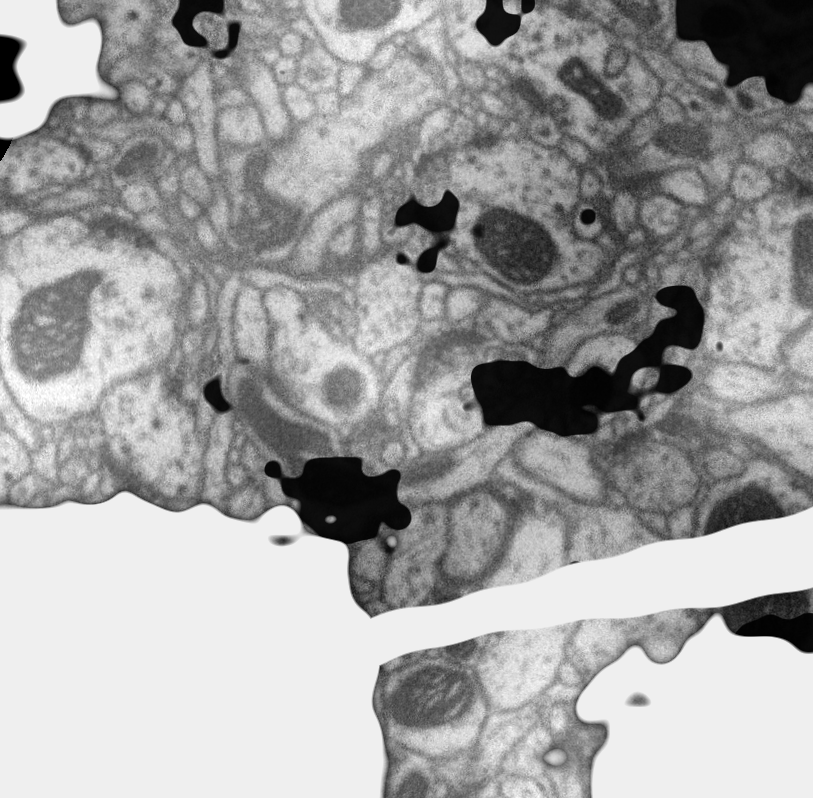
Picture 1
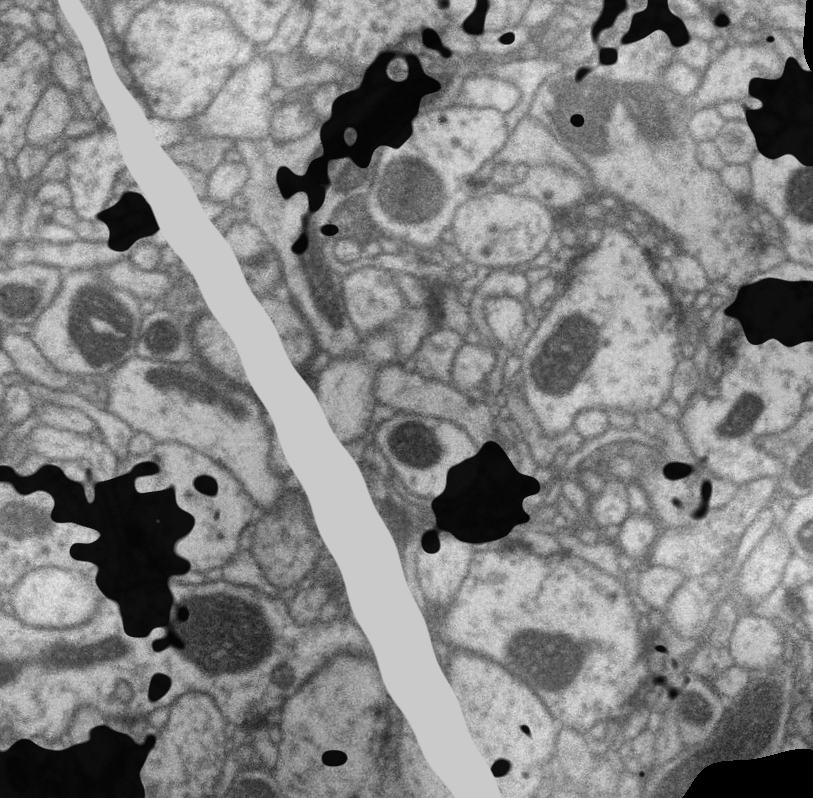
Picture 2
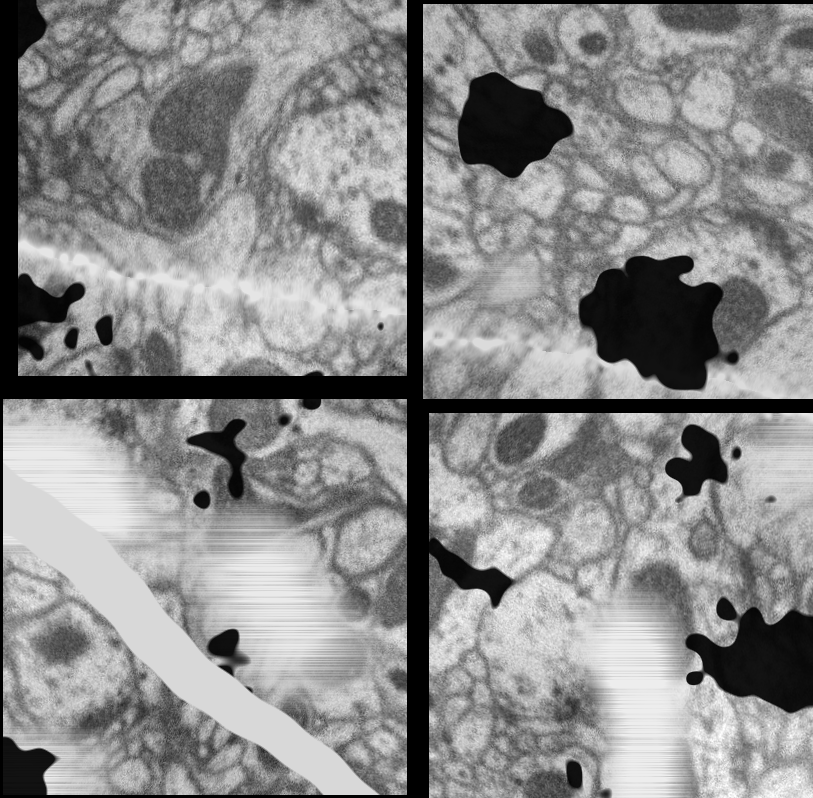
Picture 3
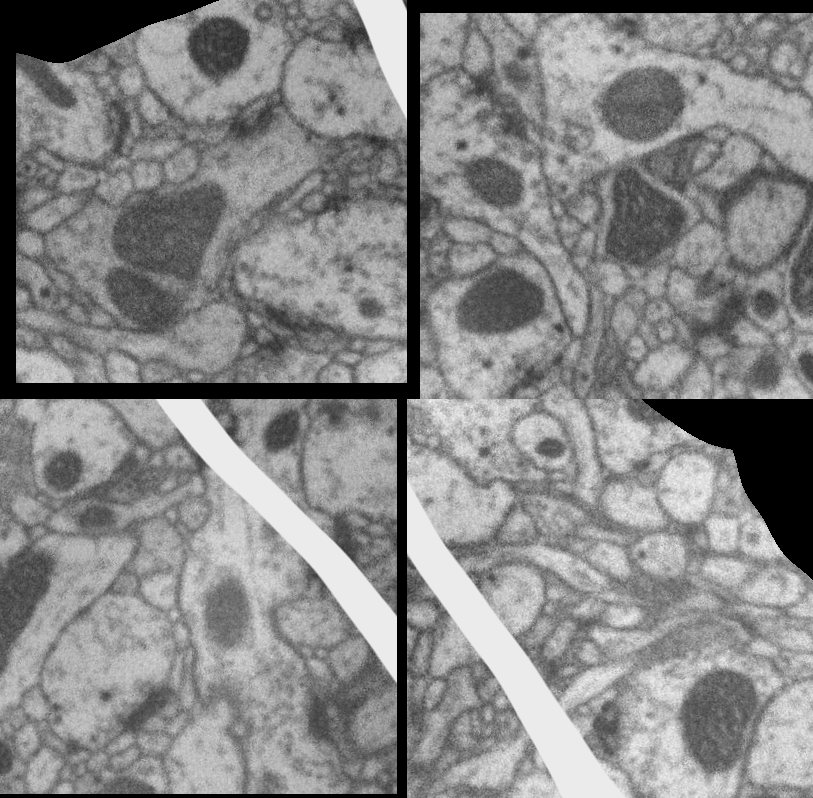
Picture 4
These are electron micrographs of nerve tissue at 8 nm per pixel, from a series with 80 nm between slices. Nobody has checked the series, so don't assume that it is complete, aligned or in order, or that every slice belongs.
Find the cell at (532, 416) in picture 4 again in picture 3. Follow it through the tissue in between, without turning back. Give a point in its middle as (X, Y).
(587, 38)

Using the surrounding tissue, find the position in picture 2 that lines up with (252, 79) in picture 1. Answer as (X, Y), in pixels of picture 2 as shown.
(719, 81)

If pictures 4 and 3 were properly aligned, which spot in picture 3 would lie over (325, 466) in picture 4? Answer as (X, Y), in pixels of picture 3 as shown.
(745, 485)

